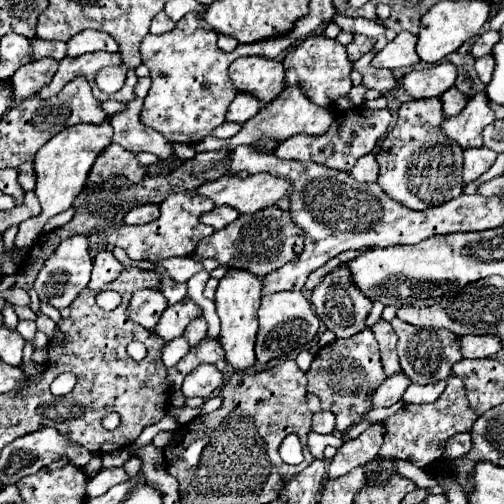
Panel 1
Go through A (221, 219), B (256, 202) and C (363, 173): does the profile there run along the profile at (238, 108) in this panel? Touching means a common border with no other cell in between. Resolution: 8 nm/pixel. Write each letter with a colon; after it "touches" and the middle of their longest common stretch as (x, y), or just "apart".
A: apart
B: apart
C: apart

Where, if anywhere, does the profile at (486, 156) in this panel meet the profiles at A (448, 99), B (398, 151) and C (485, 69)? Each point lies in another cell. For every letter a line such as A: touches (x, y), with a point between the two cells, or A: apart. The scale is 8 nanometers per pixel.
A: apart
B: touches (462, 166)
C: apart

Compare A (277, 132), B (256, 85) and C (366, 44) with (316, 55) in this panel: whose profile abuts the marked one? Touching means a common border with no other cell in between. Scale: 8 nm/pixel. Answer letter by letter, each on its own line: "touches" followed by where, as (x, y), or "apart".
A: touches (308, 97)
B: touches (284, 74)
C: touches (347, 55)

